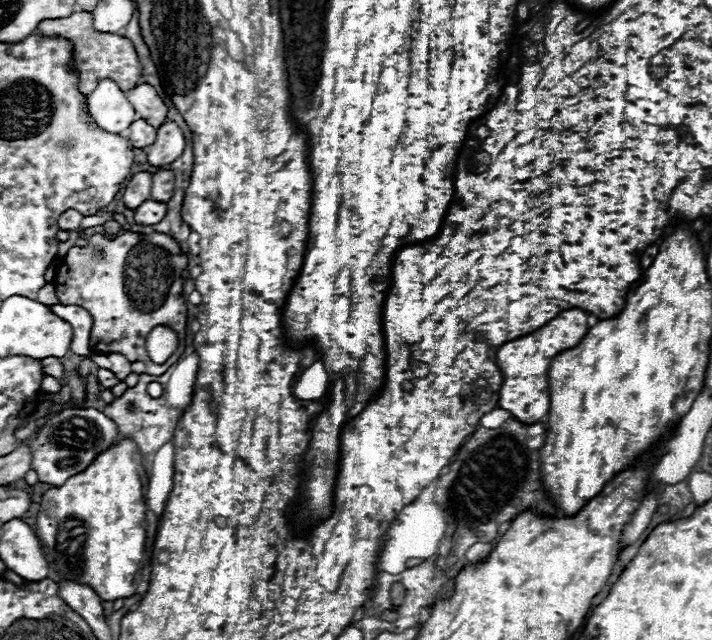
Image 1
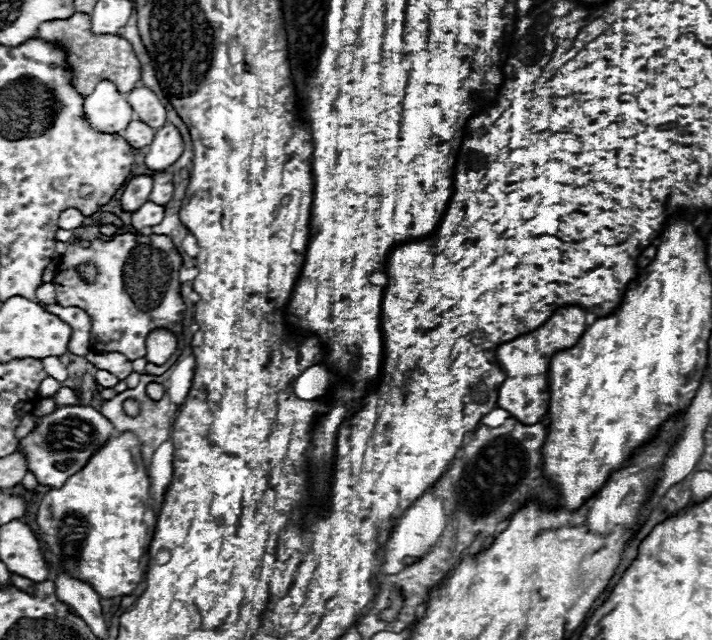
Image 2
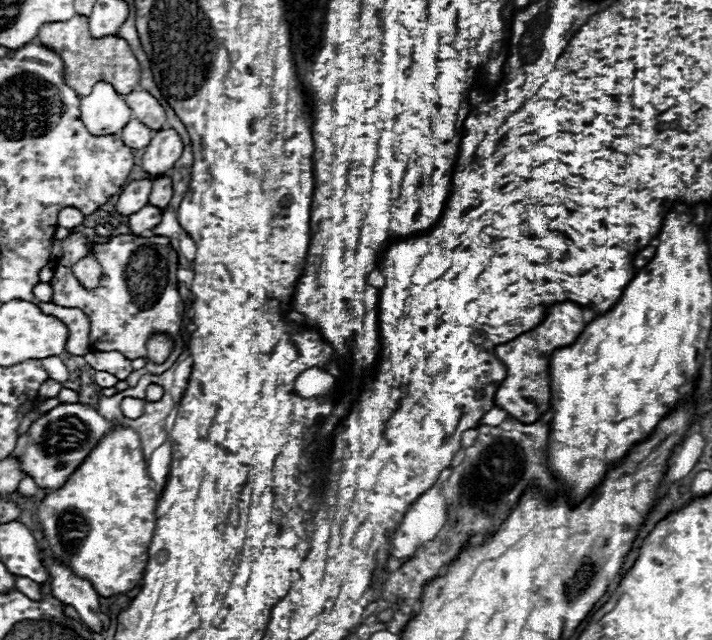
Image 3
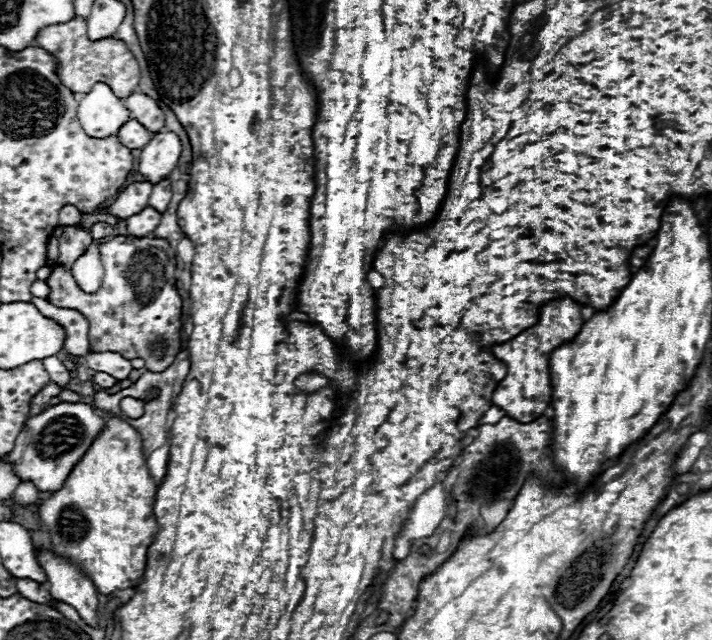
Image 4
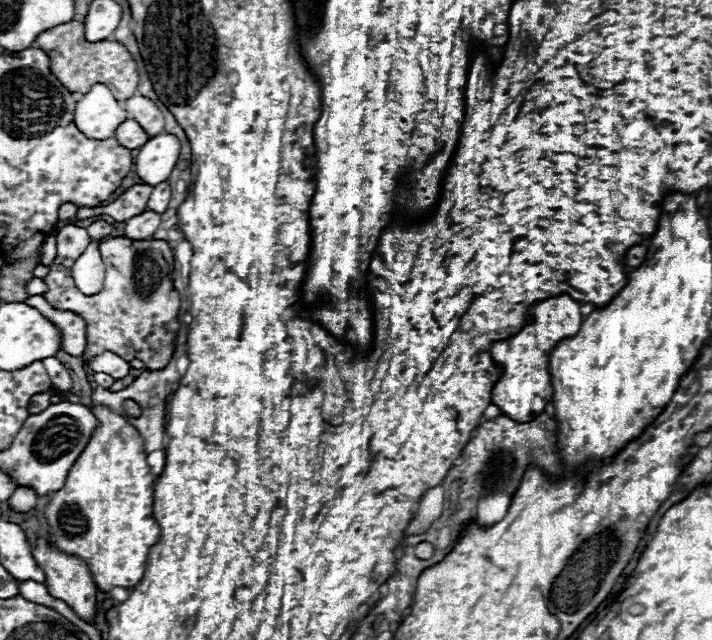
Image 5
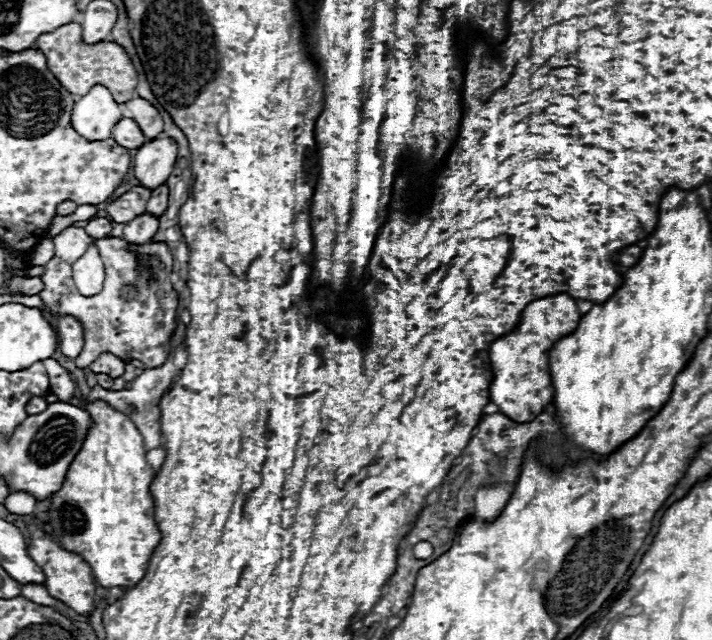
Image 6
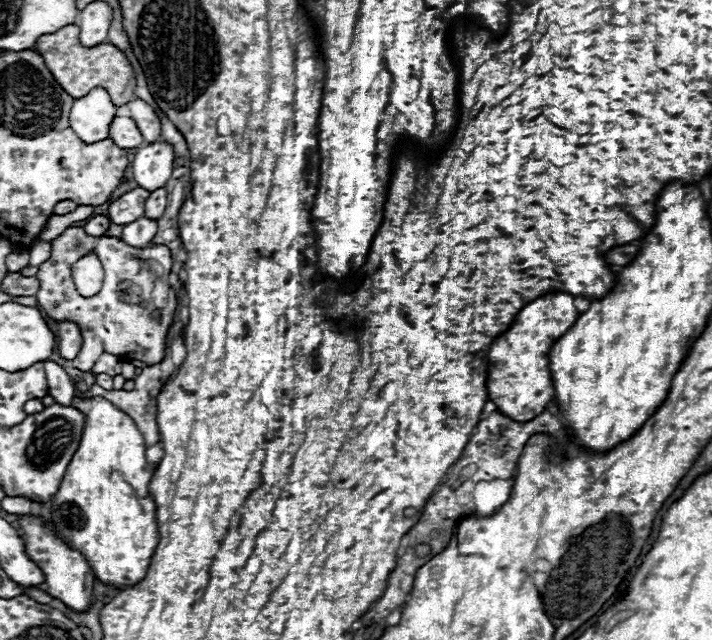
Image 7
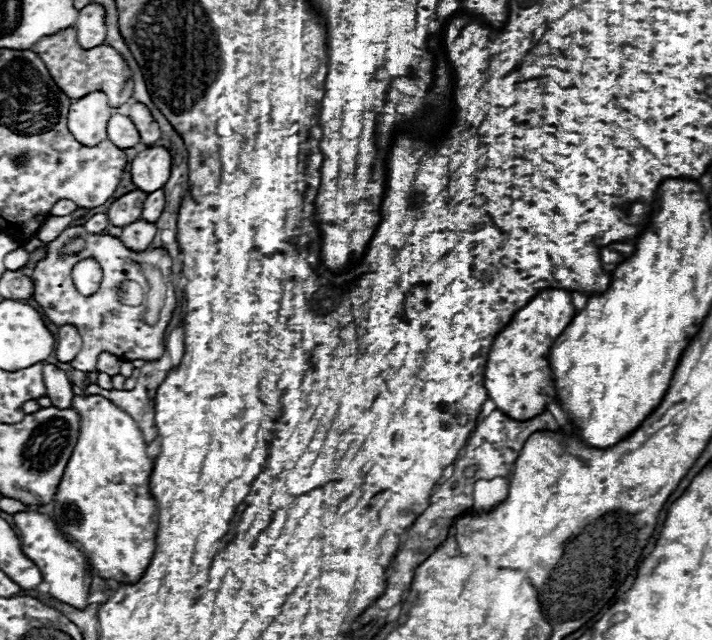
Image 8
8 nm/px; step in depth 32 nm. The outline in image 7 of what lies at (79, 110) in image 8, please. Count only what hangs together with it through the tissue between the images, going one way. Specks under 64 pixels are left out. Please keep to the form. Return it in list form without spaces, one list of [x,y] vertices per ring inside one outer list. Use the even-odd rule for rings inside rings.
[[[96,86],[86,96],[78,98],[70,110],[70,128],[84,142],[100,142],[110,138],[110,124],[118,114],[110,94]]]

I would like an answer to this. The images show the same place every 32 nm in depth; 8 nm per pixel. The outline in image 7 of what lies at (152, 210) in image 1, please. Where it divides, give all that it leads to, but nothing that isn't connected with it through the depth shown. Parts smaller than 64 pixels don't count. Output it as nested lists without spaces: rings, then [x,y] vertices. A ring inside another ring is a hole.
[[[140,216],[134,222],[124,226],[122,240],[126,244],[130,244],[130,246],[148,246],[152,242],[156,230],[158,230],[158,222],[156,220]]]

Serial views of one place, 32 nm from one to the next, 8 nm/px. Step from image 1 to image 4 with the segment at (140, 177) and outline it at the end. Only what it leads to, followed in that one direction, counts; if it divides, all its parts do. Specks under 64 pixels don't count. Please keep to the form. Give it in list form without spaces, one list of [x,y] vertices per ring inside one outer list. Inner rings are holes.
[[[148,180],[132,182],[128,188],[122,190],[118,200],[106,212],[116,218],[130,218],[130,216],[138,214],[138,210],[142,210],[148,204],[150,192],[152,192],[152,184]]]

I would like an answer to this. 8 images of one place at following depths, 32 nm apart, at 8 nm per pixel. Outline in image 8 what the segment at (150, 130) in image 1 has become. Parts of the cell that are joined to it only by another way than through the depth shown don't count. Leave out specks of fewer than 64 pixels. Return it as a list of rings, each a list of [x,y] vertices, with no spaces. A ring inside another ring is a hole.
[[[112,114],[108,122],[108,140],[114,142],[118,148],[126,150],[140,144],[140,134],[128,116]]]

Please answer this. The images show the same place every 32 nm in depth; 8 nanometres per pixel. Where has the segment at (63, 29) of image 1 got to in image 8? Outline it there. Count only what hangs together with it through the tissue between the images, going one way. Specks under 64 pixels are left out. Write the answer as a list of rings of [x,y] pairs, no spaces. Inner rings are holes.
[[[64,28],[52,36],[40,38],[32,46],[32,50],[46,62],[50,76],[54,78],[54,82],[58,82],[58,86],[64,90],[68,98],[78,100],[86,96],[90,90],[102,90],[108,96],[110,106],[114,108],[132,100],[132,92],[134,92],[132,70],[122,58],[122,54],[108,44],[100,44],[90,50],[84,50],[76,40],[76,28]]]

